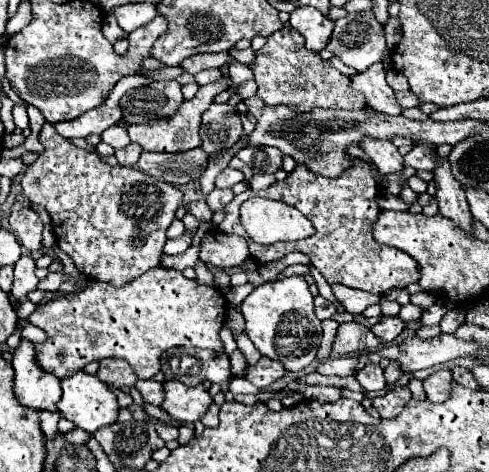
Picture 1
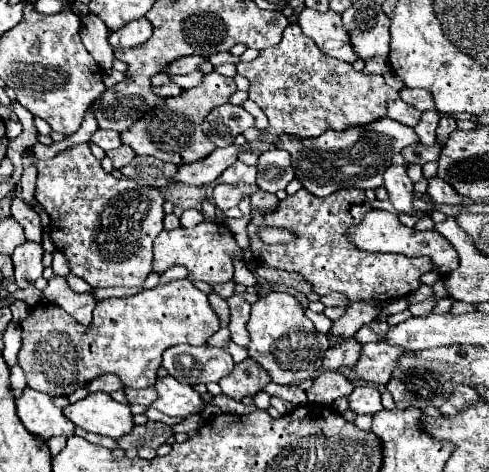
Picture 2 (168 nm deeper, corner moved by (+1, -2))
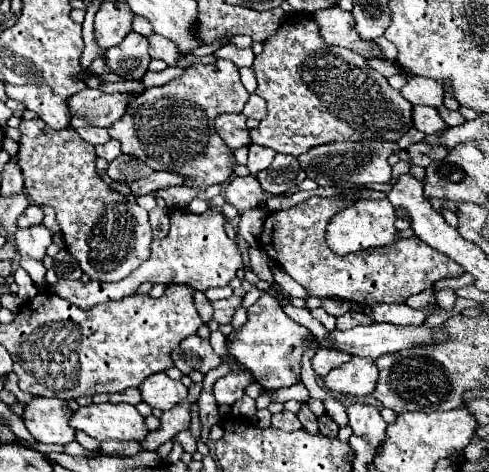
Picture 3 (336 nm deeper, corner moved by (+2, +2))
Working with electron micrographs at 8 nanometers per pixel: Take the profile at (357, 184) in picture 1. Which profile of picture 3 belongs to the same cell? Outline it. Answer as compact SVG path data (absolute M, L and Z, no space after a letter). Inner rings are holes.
M312 196L290 210L268 214L264 220L262 248L268 252L274 248L274 260L306 288L308 296L316 298L340 298L358 304L404 304L408 296L420 294L432 288L440 278L460 278L464 270L448 256L424 246L420 238L401 238L382 248L368 248L348 256L336 256L324 242L328 220L338 210L350 206L355 200L318 198Z

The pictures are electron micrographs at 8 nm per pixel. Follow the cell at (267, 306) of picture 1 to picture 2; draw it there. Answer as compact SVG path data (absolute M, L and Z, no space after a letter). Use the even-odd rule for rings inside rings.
M269 292L267 296L261 296L253 306L251 306L251 318L247 322L247 330L251 336L251 344L247 346L249 356L257 360L269 374L271 380L277 384L299 384L301 380L307 378L317 378L321 372L321 358L325 350L329 348L329 340L325 334L317 332L313 322L305 316L301 302L287 294L287 292Z

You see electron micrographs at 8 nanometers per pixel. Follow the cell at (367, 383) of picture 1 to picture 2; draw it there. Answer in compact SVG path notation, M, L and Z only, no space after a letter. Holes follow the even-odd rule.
M369 382L357 386L351 392L349 404L351 404L351 410L355 410L357 414L375 414L383 408L381 398L379 398L379 390L375 386L369 386Z

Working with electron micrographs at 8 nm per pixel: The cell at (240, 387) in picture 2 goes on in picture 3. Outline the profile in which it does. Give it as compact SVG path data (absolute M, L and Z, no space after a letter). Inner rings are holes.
M248 370L240 372L240 374L234 374L234 372L228 372L226 376L218 378L212 386L212 394L216 398L216 402L222 406L222 404L228 404L232 406L238 398L244 396L244 388L252 382L252 374Z

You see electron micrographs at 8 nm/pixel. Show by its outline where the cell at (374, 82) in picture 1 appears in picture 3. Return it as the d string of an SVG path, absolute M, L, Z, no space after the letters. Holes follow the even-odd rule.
M414 106L414 128L424 134L436 134L446 130L446 122L440 118L436 108L428 106Z

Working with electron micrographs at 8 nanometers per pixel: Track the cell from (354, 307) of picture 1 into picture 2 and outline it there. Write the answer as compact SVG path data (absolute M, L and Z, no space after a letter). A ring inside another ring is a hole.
M331 292L331 294L323 296L321 302L323 302L325 306L341 306L341 308L347 308L347 306L351 304L349 298L347 298L345 294L341 294L341 292Z

